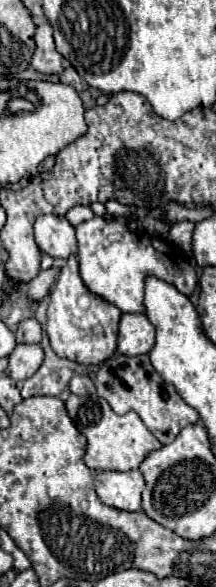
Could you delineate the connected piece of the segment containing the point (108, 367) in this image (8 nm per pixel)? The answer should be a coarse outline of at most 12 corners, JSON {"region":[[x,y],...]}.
{"region":[[111,356],[95,378],[117,414],[137,412],[161,444],[199,414],[151,366]]}

